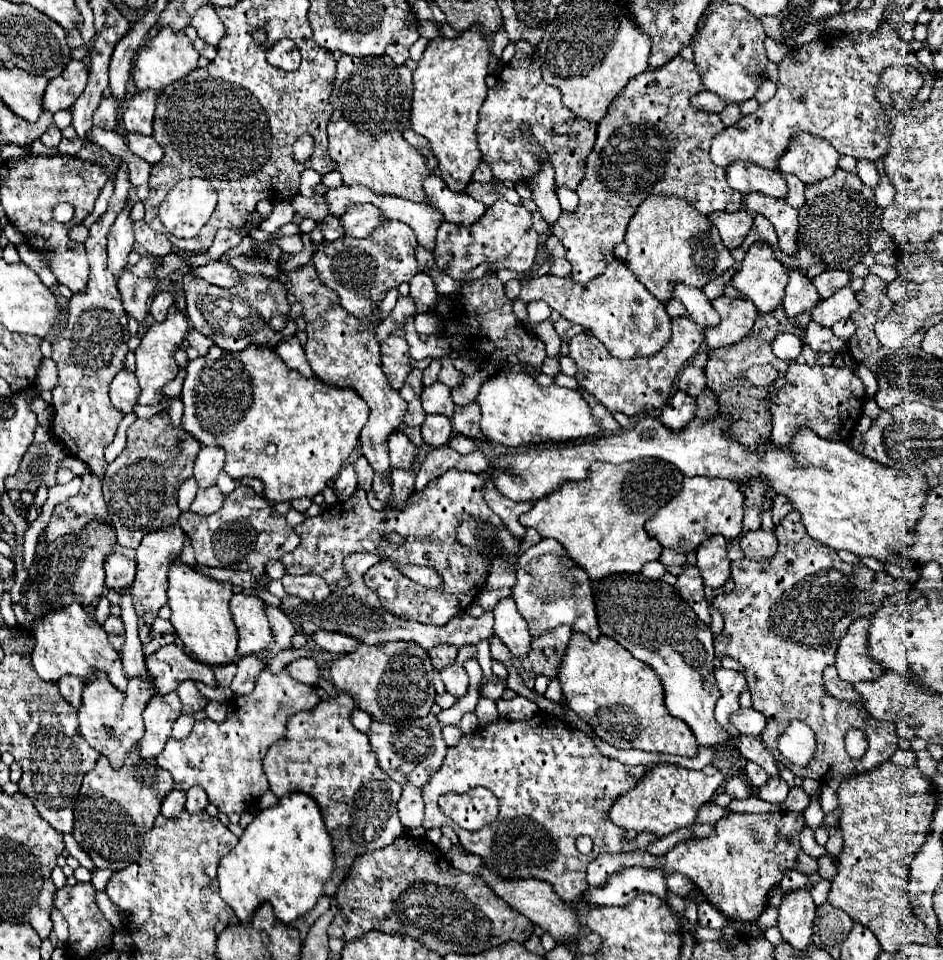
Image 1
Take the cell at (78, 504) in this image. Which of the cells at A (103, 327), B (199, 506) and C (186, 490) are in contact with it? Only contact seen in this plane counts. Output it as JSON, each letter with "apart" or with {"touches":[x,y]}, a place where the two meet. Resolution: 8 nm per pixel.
{"A":{"touches":[95,475]},"B":"apart","C":"apart"}

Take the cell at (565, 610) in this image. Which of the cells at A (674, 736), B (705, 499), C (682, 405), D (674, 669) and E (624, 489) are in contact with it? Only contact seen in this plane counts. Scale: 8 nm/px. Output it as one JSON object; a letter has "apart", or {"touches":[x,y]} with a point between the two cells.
{"A":{"touches":[587,635]},"B":"apart","C":"apart","D":{"touches":[595,607]},"E":{"touches":[569,556]}}

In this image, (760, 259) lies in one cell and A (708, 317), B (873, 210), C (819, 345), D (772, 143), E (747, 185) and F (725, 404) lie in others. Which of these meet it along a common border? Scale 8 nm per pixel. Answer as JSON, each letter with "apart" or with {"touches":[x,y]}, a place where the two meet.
{"A":"apart","B":{"touches":[772,252]},"C":"apart","D":"apart","E":"apart","F":{"touches":[770,311]}}

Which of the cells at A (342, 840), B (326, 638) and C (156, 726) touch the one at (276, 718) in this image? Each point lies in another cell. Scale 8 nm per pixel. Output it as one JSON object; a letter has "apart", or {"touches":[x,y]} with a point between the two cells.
{"A":{"touches":[281,740]},"B":"apart","C":{"touches":[163,747]}}

